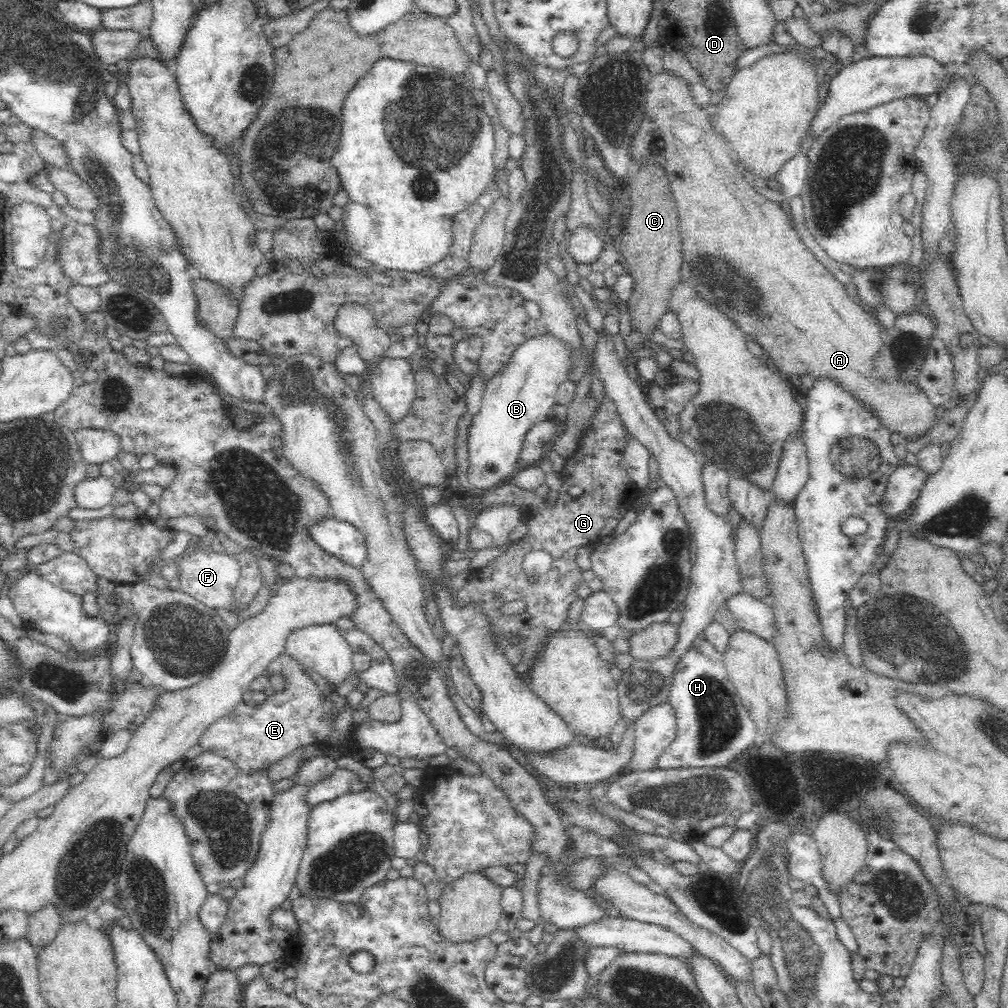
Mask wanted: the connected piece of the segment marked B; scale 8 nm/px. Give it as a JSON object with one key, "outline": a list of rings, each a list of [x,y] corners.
{"outline":[[[546,335],[518,347],[508,368],[486,384],[480,408],[473,414],[466,434],[467,478],[474,490],[494,488],[519,469],[516,458],[522,440],[533,424],[544,421],[556,404],[556,390],[559,384],[566,382],[568,368],[569,353],[554,337]]]}

